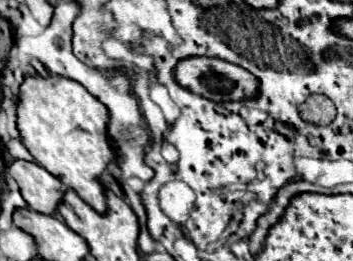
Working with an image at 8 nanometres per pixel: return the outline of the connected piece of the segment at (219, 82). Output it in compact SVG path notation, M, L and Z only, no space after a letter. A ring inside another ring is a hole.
M189 57L185 61L181 61L175 69L175 79L187 87L189 91L207 97L215 103L223 103L223 101L243 101L243 99L253 99L259 93L259 81L257 77L253 77L247 69L237 67L233 63L227 63L223 59L211 59L211 57Z

